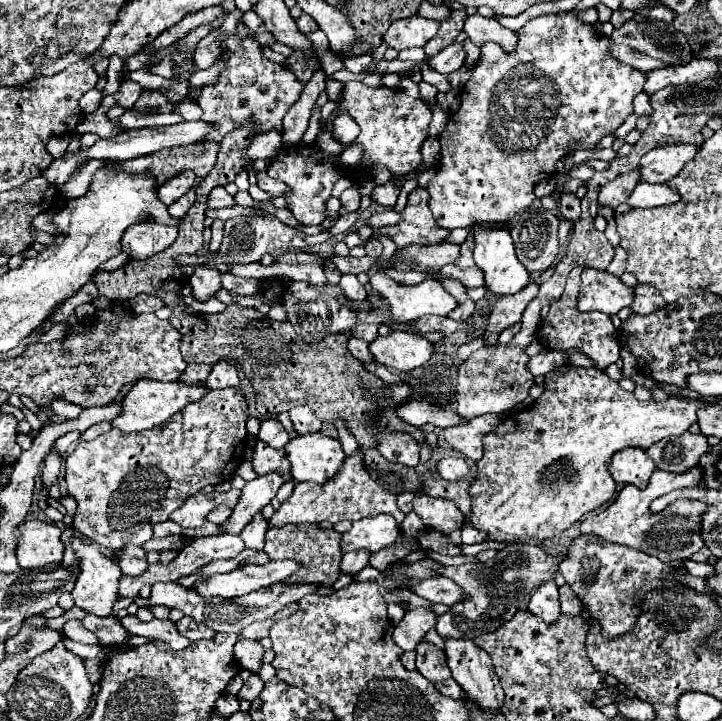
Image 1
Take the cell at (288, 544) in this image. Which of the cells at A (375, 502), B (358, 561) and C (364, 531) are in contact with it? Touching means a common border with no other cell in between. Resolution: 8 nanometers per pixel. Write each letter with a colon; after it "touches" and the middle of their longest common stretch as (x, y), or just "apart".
A: touches (293, 523)
B: touches (340, 561)
C: touches (341, 545)

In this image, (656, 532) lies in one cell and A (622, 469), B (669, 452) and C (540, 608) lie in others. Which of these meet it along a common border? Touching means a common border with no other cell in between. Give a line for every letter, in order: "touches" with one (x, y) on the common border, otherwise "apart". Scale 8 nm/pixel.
A: touches (646, 484)
B: touches (675, 471)
C: apart

